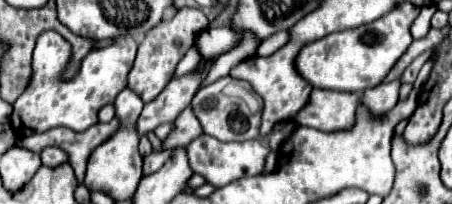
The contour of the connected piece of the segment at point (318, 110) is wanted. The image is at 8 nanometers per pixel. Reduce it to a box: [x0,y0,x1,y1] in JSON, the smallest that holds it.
[294,88,360,132]

